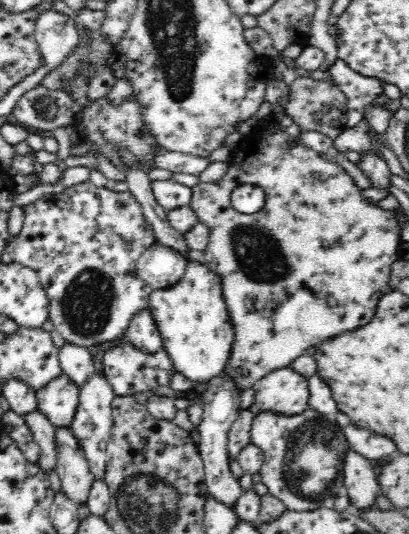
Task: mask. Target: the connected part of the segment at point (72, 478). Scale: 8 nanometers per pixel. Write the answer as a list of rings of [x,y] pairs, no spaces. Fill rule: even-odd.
[[[56,428],[57,439],[57,475],[61,480],[61,493],[75,505],[85,505],[88,502],[93,475],[79,446],[77,439],[69,428]]]

